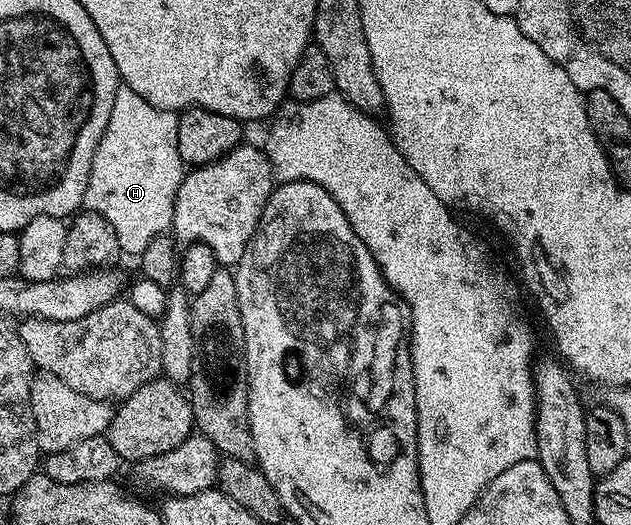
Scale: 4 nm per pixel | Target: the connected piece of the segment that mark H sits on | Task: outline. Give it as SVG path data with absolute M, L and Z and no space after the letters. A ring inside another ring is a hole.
M124 86L118 87L115 94L115 106L111 106L111 118L107 122L107 130L103 130L103 138L99 142L99 146L95 150L95 158L91 162L91 174L87 178L87 190L85 191L84 207L91 212L97 212L103 218L107 218L107 222L111 222L111 230L115 230L115 238L119 238L119 246L122 253L133 255L133 258L140 257L143 250L147 250L147 242L151 242L151 238L156 236L164 236L170 231L173 223L173 207L175 206L175 198L179 194L179 186L181 181L187 175L187 165L181 160L179 154L179 126L177 125L177 112L168 112L162 108L151 106L151 102L147 102L147 98L139 98L139 94L135 94L135 90Z

